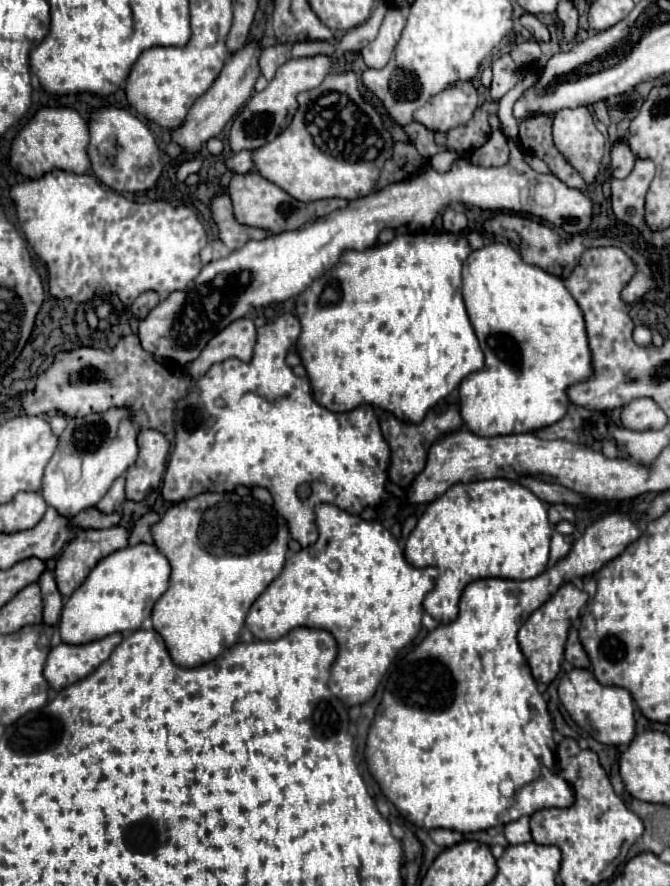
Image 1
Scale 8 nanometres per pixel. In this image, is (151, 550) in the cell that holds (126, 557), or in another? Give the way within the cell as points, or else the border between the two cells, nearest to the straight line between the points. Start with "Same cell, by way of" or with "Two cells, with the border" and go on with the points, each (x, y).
Same cell, by way of (150, 549)

